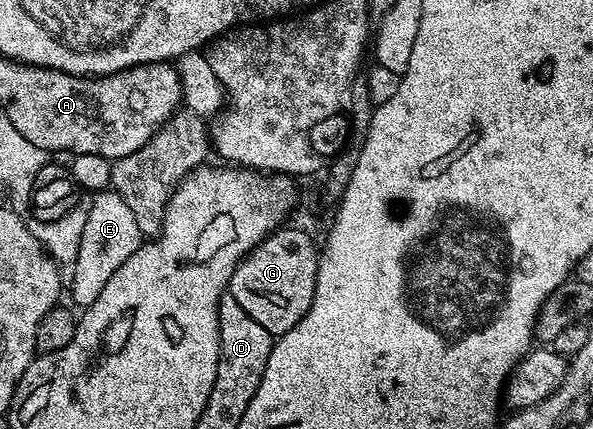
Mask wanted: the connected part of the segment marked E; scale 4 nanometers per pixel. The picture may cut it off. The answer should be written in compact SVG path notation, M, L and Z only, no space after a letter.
M111 188L98 191L92 195L93 203L84 211L87 225L83 228L83 240L79 240L79 256L75 260L75 268L71 271L73 278L73 302L77 308L95 304L99 300L99 292L107 285L107 280L123 268L123 264L141 247L143 235L139 224L135 224L135 216L131 208Z

